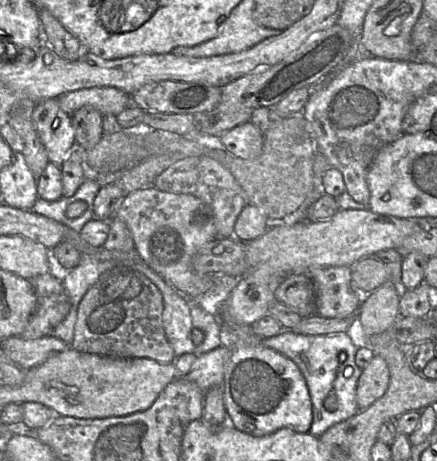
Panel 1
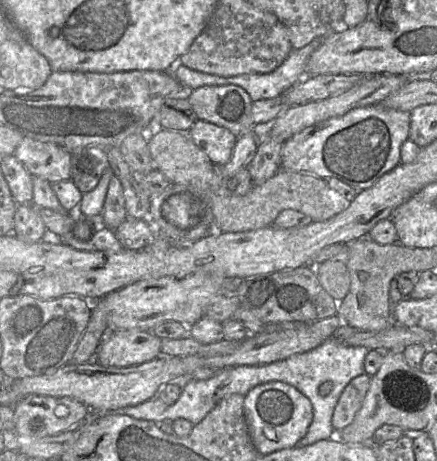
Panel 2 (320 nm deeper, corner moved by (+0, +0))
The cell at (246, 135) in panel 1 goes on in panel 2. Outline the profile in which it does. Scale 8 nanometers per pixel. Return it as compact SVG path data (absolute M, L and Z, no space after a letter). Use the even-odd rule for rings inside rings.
M198 119L187 133L215 165L226 164L238 137L227 128Z

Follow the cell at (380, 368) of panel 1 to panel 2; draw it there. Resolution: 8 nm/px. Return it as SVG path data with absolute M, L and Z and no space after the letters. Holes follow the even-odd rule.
M366 372L353 378L343 390L332 417L336 432L348 426L360 410L370 387L371 376Z

